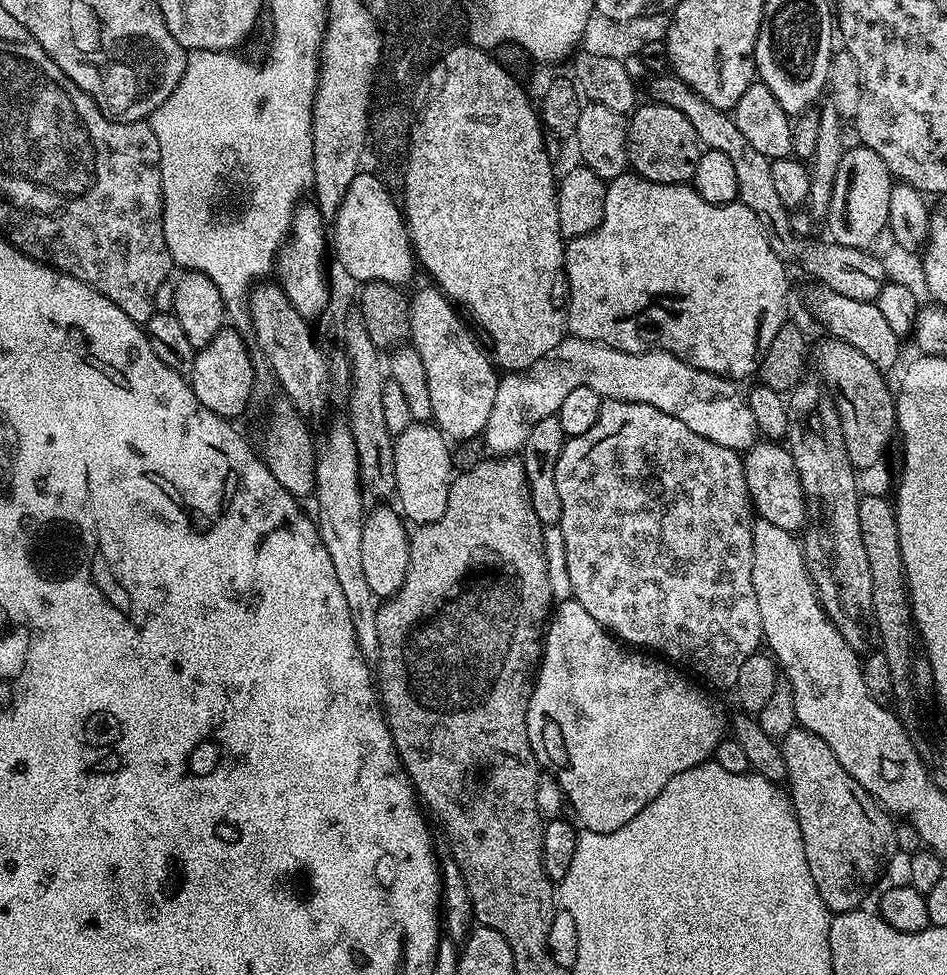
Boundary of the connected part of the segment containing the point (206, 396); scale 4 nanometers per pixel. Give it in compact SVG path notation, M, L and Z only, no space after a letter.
M225 326L210 340L208 345L197 351L194 358L194 370L190 373L190 383L198 402L214 414L237 418L248 408L252 400L252 391L256 388L256 368L252 365L252 356L244 345L244 340L232 326Z

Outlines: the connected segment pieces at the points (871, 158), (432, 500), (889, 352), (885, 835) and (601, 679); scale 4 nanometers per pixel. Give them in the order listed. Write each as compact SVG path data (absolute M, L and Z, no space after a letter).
M863 146L848 148L842 162L838 162L838 174L834 174L832 183L830 206L826 217L828 232L832 235L829 237L842 246L871 249L871 244L880 235L885 235L888 227L893 183L892 172L886 166L886 162L882 162L882 158L874 154L874 150Z
M414 422L394 439L395 499L401 515L414 526L436 522L446 512L446 499L449 498L449 486L452 484L452 477L454 475L452 456L449 448L451 445L447 437L434 424Z
M823 286L815 287L805 294L804 300L808 303L809 310L814 315L820 316L831 339L850 342L854 350L866 354L866 358L870 358L870 362L874 362L874 366L878 366L881 370L889 370L888 368L894 367L896 363L897 365L901 363L901 337L896 336L894 330L890 330L886 317L882 315L882 310L878 310L875 302L846 298L846 294L838 294Z
M797 726L782 737L780 748L788 771L786 788L790 793L792 808L796 811L796 821L802 830L802 846L806 846L806 866L810 866L810 874L814 874L814 886L818 886L818 894L822 894L822 902L826 902L829 912L833 914L849 912L861 907L865 903L863 900L867 898L868 891L875 886L876 879L883 874L884 867L891 862L892 855L897 855L896 824L893 817L884 811L884 807L871 794L862 790L862 786L858 786L858 782L854 782L854 778L850 778L850 774L846 774L842 762L838 762L838 758L834 758L834 750L830 750L830 746L826 746L826 742L822 742L822 738L818 738L818 734L810 734L810 730Z
M576 599L555 605L542 641L542 659L532 686L526 726L537 765L550 769L564 791L567 807L587 831L613 832L626 826L634 814L662 794L662 786L674 774L715 757L716 748L726 739L724 712L716 708L699 683L691 682L696 683L671 663L625 646L594 622Z

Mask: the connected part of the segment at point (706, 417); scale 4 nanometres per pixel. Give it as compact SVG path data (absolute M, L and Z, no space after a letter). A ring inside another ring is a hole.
M568 334L562 342L558 342L558 346L550 355L538 358L538 362L534 362L534 366L530 366L525 372L510 372L499 377L494 406L490 409L490 418L482 433L482 440L488 443L488 448L492 451L489 453L500 458L519 453L526 438L530 438L530 430L534 430L534 426L538 426L542 418L550 418L559 413L562 401L571 392L578 390L578 386L594 390L594 394L604 400L642 402L646 406L654 406L654 410L662 410L662 414L678 418L678 422L690 426L694 434L702 434L702 438L710 438L710 442L718 442L718 446L747 450L758 440L754 414L750 410L745 393L739 392L736 389L739 387L728 377L698 370L669 352L623 352Z

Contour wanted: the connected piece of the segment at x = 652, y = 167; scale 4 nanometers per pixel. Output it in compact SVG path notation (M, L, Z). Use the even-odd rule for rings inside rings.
M644 102L628 120L628 162L631 171L650 182L682 184L691 181L702 145L694 126L670 106ZM644 104L644 105L643 105Z

